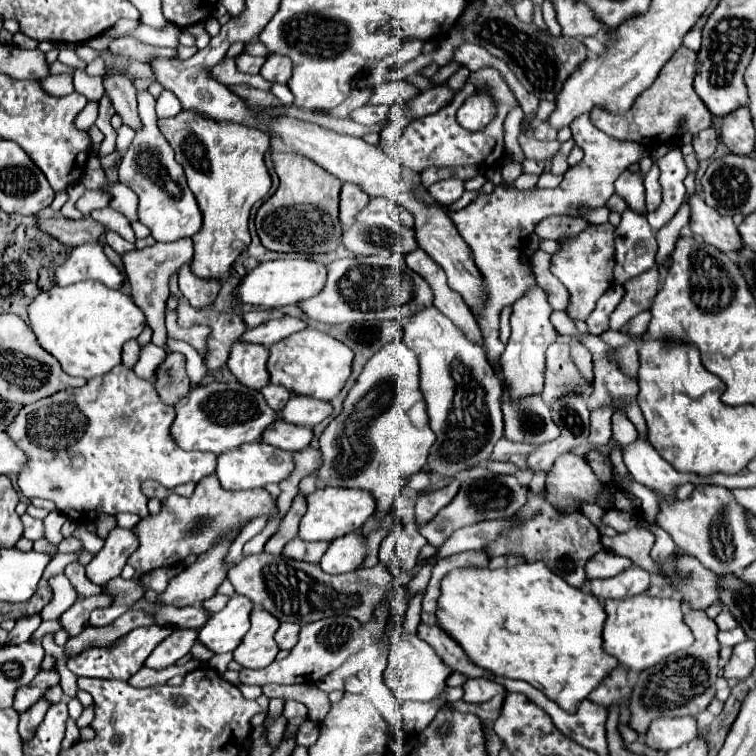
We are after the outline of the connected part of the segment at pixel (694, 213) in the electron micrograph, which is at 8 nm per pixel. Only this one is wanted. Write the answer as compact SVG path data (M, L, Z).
M693 195L691 201L691 221L689 227L693 235L701 237L705 243L715 245L725 253L737 253L743 249L739 231L731 217L721 217L715 209L709 209L699 195Z

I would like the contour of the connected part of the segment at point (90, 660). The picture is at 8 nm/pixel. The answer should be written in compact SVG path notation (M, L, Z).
M151 625L151 627L139 627L129 631L125 637L119 637L115 643L103 645L103 647L87 647L77 655L69 655L67 667L77 677L99 677L99 679L121 679L127 681L131 675L135 675L145 659L151 655L151 651L173 631L169 625Z

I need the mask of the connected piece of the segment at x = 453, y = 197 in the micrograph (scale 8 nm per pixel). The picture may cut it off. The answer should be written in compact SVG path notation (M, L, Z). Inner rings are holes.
M445 179L445 181L433 183L429 187L429 193L441 207L449 207L463 195L463 181L461 179Z

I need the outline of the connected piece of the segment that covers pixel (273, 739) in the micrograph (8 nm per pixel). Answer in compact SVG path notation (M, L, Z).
M279 717L279 719L271 725L271 731L269 731L269 737L267 737L267 741L269 741L271 747L279 747L279 743L281 743L281 739L283 739L283 735L285 735L285 727L287 727L287 719L285 719L285 717Z

